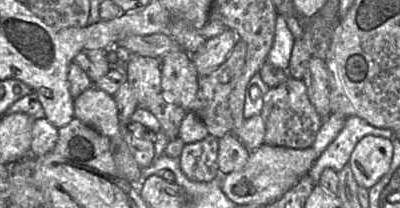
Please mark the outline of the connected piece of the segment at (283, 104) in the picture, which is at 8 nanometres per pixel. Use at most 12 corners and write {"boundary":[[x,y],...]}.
{"boundary":[[303,80],[264,95],[265,144],[310,147],[323,120]]}

